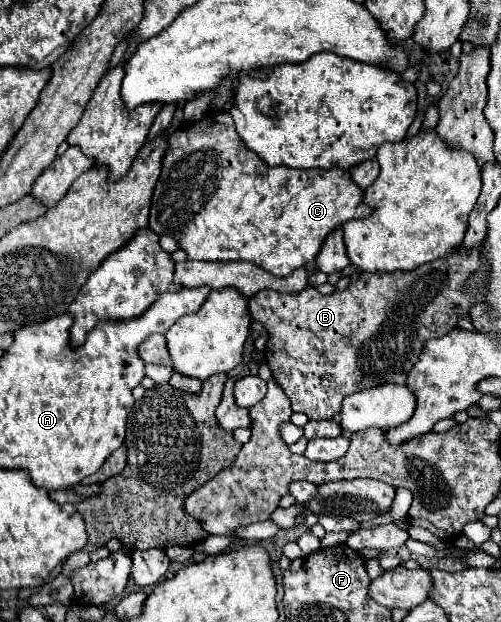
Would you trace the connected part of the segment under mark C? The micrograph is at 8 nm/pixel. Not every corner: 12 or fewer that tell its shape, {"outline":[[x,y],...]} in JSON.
{"outline":[[229,112],[169,136],[149,228],[275,276],[371,216],[349,170],[269,166]]}

